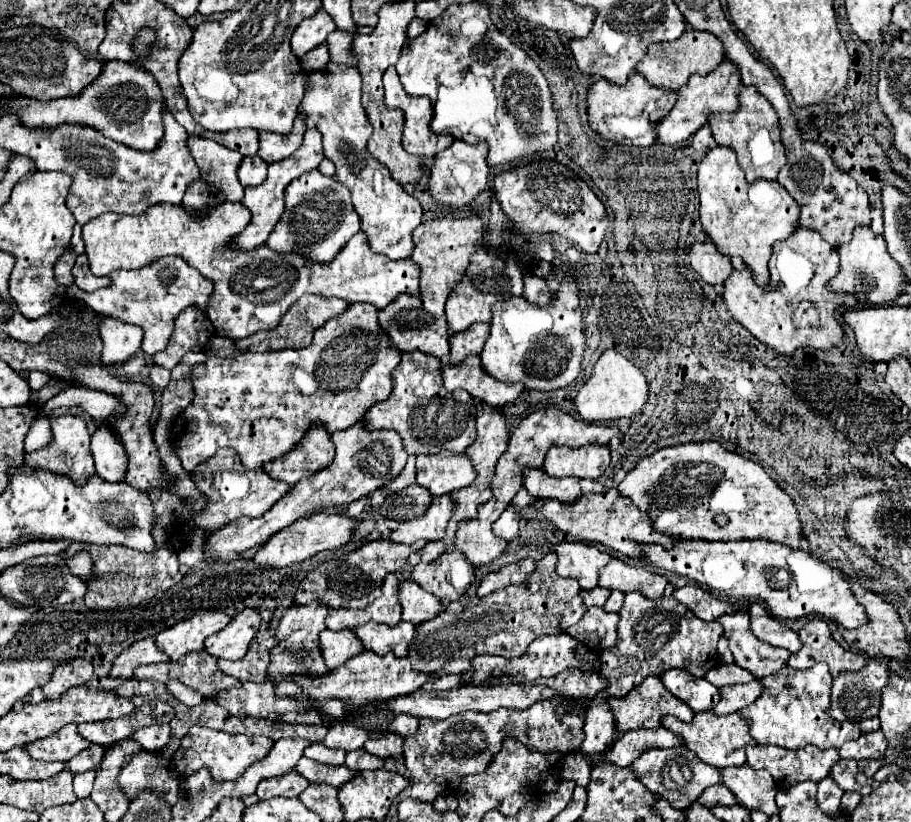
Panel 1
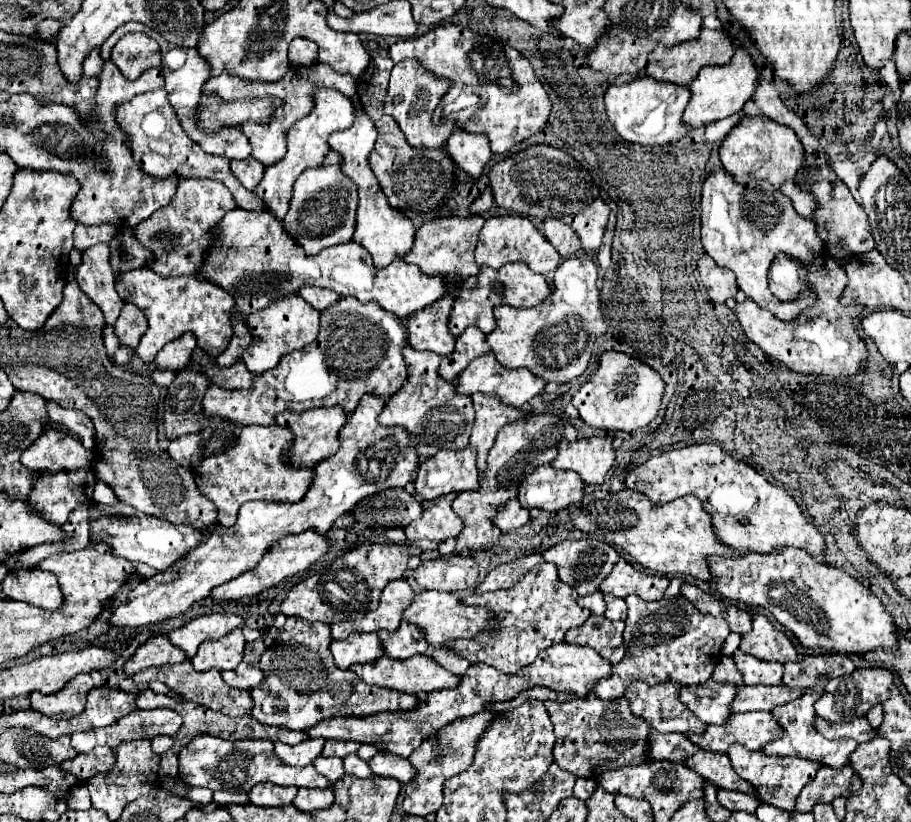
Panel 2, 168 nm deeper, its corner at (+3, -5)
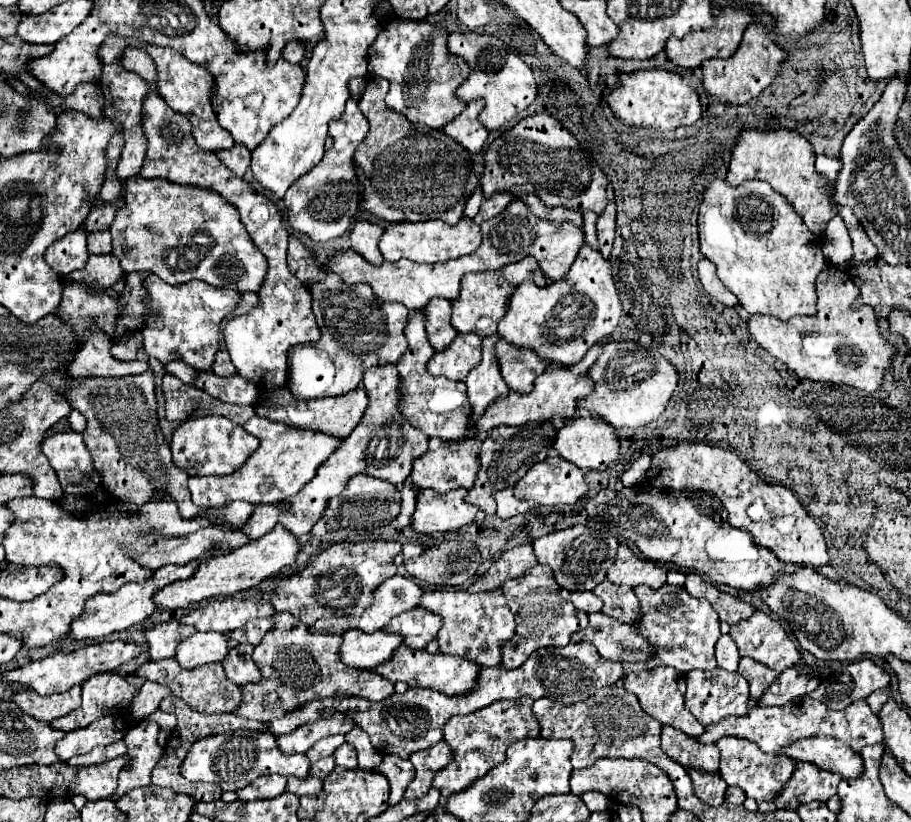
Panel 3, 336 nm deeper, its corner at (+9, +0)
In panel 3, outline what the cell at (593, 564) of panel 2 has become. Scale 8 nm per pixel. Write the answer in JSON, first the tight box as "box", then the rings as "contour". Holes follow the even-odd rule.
{"box":[534,525,618,591],"contour":[[[582,525],[554,531],[534,541],[534,553],[538,557],[538,563],[550,565],[558,585],[562,585],[568,591],[584,591],[584,589],[592,591],[594,585],[598,585],[606,577],[606,571],[614,563],[616,547],[618,541],[614,535]]]}

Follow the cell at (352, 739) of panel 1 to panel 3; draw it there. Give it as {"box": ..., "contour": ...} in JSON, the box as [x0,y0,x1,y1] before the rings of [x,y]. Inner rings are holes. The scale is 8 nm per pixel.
{"box":[306,735,344,763],"contour":[[[344,735],[326,737],[326,739],[318,741],[318,745],[310,747],[310,753],[306,753],[306,755],[308,755],[308,759],[314,763],[314,761],[318,761],[320,757],[328,757],[328,755],[332,755],[342,743],[344,743]]]}

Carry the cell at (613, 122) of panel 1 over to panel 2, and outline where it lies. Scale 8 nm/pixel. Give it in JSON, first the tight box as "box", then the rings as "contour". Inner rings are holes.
{"box":[606,76,690,146],"contour":[[[650,76],[634,78],[630,82],[612,84],[606,92],[606,114],[616,132],[628,142],[642,146],[662,146],[672,140],[680,140],[688,134],[682,122],[684,108],[688,106],[690,90],[672,82],[660,82]]]}

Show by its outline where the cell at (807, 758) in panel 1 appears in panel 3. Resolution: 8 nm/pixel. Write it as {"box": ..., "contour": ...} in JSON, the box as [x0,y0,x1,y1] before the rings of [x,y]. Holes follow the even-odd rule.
{"box":[716,737,796,803],"contour":[[[722,737],[716,745],[720,749],[720,777],[728,785],[740,787],[746,793],[746,797],[752,797],[758,803],[762,803],[762,801],[774,803],[778,791],[790,781],[792,773],[796,771],[796,761],[794,759],[790,759],[786,755],[764,753],[758,745],[754,745],[748,739]]]}

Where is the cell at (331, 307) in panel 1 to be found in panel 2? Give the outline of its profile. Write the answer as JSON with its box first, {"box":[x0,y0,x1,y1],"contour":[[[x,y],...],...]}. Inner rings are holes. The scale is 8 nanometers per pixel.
{"box":[298,286,338,310],"contour":[[[302,286],[300,290],[298,290],[298,294],[312,306],[312,308],[316,308],[316,310],[326,310],[328,306],[332,306],[334,302],[336,302],[336,298],[338,298],[338,294],[334,294],[332,290],[320,290],[320,288],[316,288],[316,286]]]}

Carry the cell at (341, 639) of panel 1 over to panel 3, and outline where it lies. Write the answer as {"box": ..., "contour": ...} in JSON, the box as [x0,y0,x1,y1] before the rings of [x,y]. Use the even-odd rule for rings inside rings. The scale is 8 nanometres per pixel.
{"box":[340,629,402,669],"contour":[[[352,629],[342,635],[340,659],[348,667],[370,669],[382,661],[388,661],[390,653],[394,653],[400,643],[402,639],[398,635],[386,631],[374,631],[370,635],[360,629]]]}

